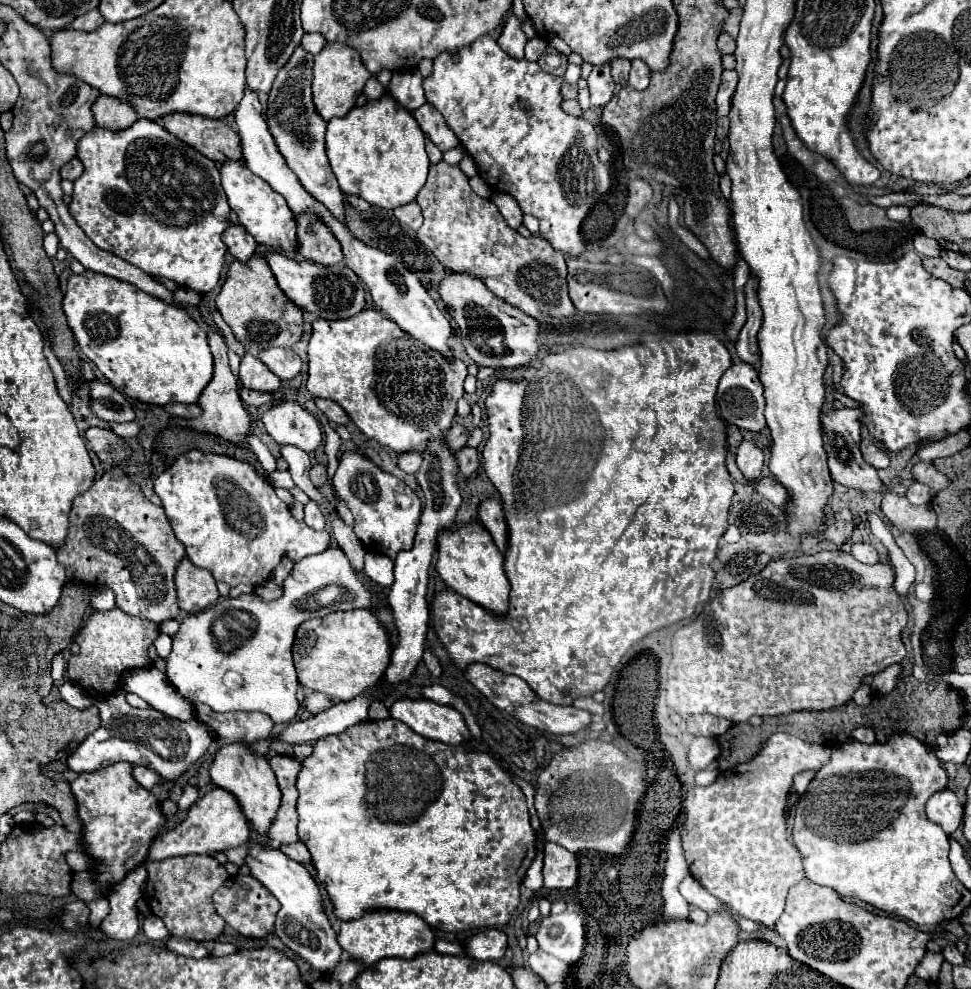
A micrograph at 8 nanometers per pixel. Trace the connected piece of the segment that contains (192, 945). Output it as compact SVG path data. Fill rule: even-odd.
M172 936L168 942L166 942L166 948L180 954L180 956L190 956L190 958L204 958L208 956L208 950L196 942L196 940L188 940L188 938L176 938Z

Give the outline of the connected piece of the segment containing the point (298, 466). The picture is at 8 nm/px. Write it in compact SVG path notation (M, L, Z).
M284 444L284 446L280 446L280 456L288 462L288 472L292 474L294 484L298 488L302 488L316 504L326 504L324 494L318 488L314 488L314 484L308 478L308 472L312 468L312 462L310 462L308 452L304 452L304 450L296 448L296 446Z

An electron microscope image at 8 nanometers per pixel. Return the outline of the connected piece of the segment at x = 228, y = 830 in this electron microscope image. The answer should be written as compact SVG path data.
M214 788L188 810L188 816L182 820L182 824L176 830L158 836L152 842L146 862L170 858L170 856L182 856L182 854L212 856L228 848L238 848L246 844L248 838L250 838L250 828L246 824L246 818L242 816L242 808L238 808L238 804L234 802L234 796L222 792L220 788Z

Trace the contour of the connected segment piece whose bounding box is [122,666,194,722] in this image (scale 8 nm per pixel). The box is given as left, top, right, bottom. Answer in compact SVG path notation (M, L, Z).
M154 666L142 668L142 672L126 674L126 680L122 682L122 686L126 692L138 694L154 710L174 720L188 722L194 718L194 706L182 694L178 694L172 688L172 684L166 680L166 674L156 670Z

